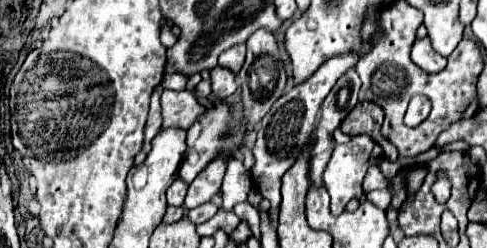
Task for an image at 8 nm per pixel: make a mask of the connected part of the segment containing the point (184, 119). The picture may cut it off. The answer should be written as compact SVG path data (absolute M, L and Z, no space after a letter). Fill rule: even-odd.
M165 89L161 95L161 109L163 109L163 125L161 129L183 129L191 127L207 109L193 97L191 91L173 91Z

